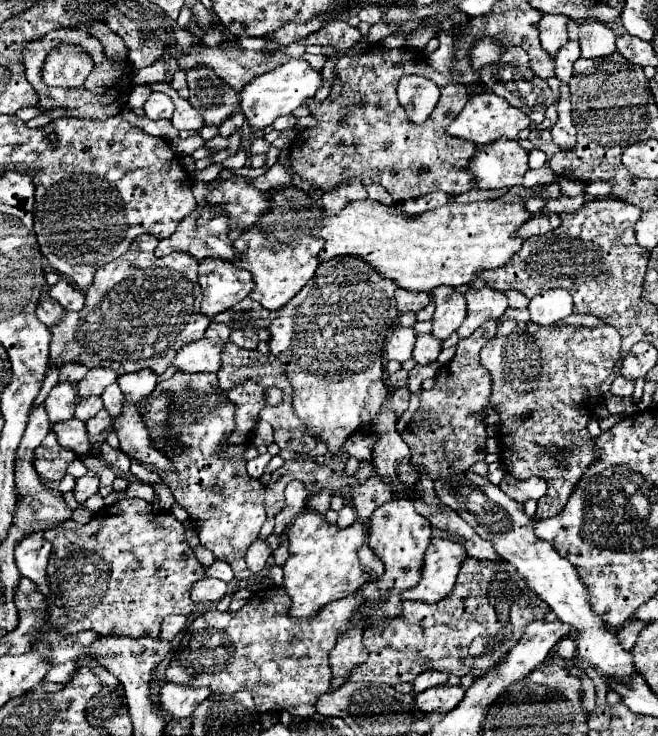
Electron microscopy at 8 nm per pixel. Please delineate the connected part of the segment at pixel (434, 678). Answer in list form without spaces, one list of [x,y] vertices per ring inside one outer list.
[[[427,670],[427,672],[419,674],[419,678],[413,682],[415,694],[419,694],[419,692],[431,688],[431,686],[443,684],[443,682],[447,682],[447,680],[449,680],[449,674],[443,674],[443,672],[439,672],[439,670]]]

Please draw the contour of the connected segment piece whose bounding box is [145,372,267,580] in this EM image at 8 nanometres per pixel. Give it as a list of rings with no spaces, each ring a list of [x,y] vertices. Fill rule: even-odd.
[[[177,372],[177,374],[173,374],[173,378],[169,378],[165,382],[159,382],[157,390],[153,394],[167,392],[167,390],[171,390],[173,406],[177,406],[175,410],[171,410],[175,414],[171,414],[169,428],[181,440],[183,452],[179,456],[171,458],[173,466],[177,468],[171,474],[169,472],[161,472],[161,470],[151,468],[151,466],[145,466],[145,468],[157,472],[163,478],[163,482],[169,486],[169,490],[173,492],[175,500],[189,512],[189,518],[193,520],[193,524],[197,528],[201,544],[205,544],[205,548],[209,548],[215,554],[215,558],[219,558],[223,562],[229,562],[237,580],[247,580],[247,578],[251,578],[251,572],[247,570],[247,564],[245,564],[245,552],[247,552],[247,546],[251,546],[251,542],[255,542],[255,538],[259,536],[259,530],[261,530],[261,526],[263,526],[263,522],[267,518],[265,516],[265,498],[263,498],[265,496],[265,486],[259,480],[249,478],[245,468],[237,468],[235,466],[243,458],[243,452],[245,452],[247,446],[227,446],[225,444],[227,436],[235,428],[235,420],[233,420],[235,406],[231,402],[227,402],[223,394],[217,394],[217,390],[221,390],[221,388],[217,384],[217,376],[215,374],[201,374],[201,372],[185,374],[185,372]],[[213,486],[219,486],[221,494],[215,494],[211,490]]]

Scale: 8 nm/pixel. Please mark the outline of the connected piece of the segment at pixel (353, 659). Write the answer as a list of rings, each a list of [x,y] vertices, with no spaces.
[[[349,626],[349,630],[337,640],[337,646],[331,652],[329,664],[331,664],[331,688],[339,688],[347,682],[347,678],[351,676],[351,670],[355,670],[355,666],[363,664],[367,660],[367,650],[361,642],[363,632],[357,630],[355,626]]]

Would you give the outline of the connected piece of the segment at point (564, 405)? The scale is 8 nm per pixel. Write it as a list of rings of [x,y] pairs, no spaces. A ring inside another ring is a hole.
[[[501,318],[497,334],[481,350],[481,364],[493,376],[491,406],[501,416],[505,470],[515,478],[541,476],[547,482],[547,494],[537,500],[537,520],[553,518],[565,508],[581,474],[595,460],[587,422],[603,400],[599,384],[613,372],[619,346],[619,332],[605,322],[595,328],[543,328]]]

